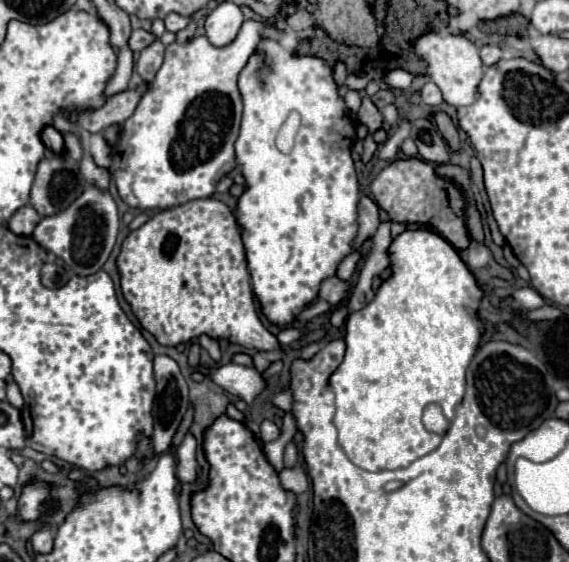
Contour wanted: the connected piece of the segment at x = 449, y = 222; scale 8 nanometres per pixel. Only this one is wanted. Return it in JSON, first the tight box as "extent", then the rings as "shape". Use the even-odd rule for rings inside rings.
{"extent":[371,159,469,249],"shape":[[[419,159],[395,161],[375,177],[371,183],[371,193],[377,205],[387,211],[391,221],[431,225],[453,247],[465,249],[469,245],[467,229],[463,223],[463,195],[451,181],[437,177],[433,165]]]}

